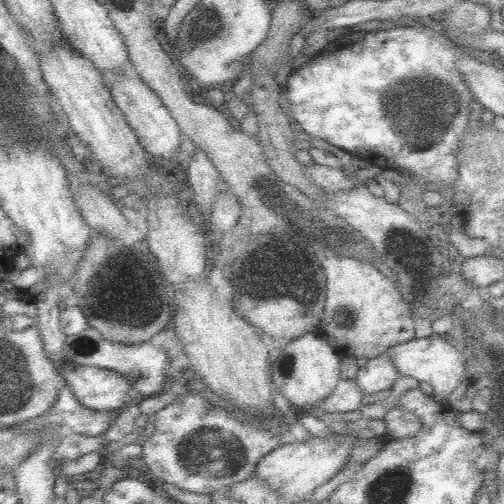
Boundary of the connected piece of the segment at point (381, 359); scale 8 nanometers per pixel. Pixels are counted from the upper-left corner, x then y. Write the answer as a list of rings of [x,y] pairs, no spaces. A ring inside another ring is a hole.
[[[376,356],[358,370],[356,384],[360,384],[360,390],[364,394],[380,394],[386,388],[392,388],[398,378],[400,374],[392,360],[388,356]]]

